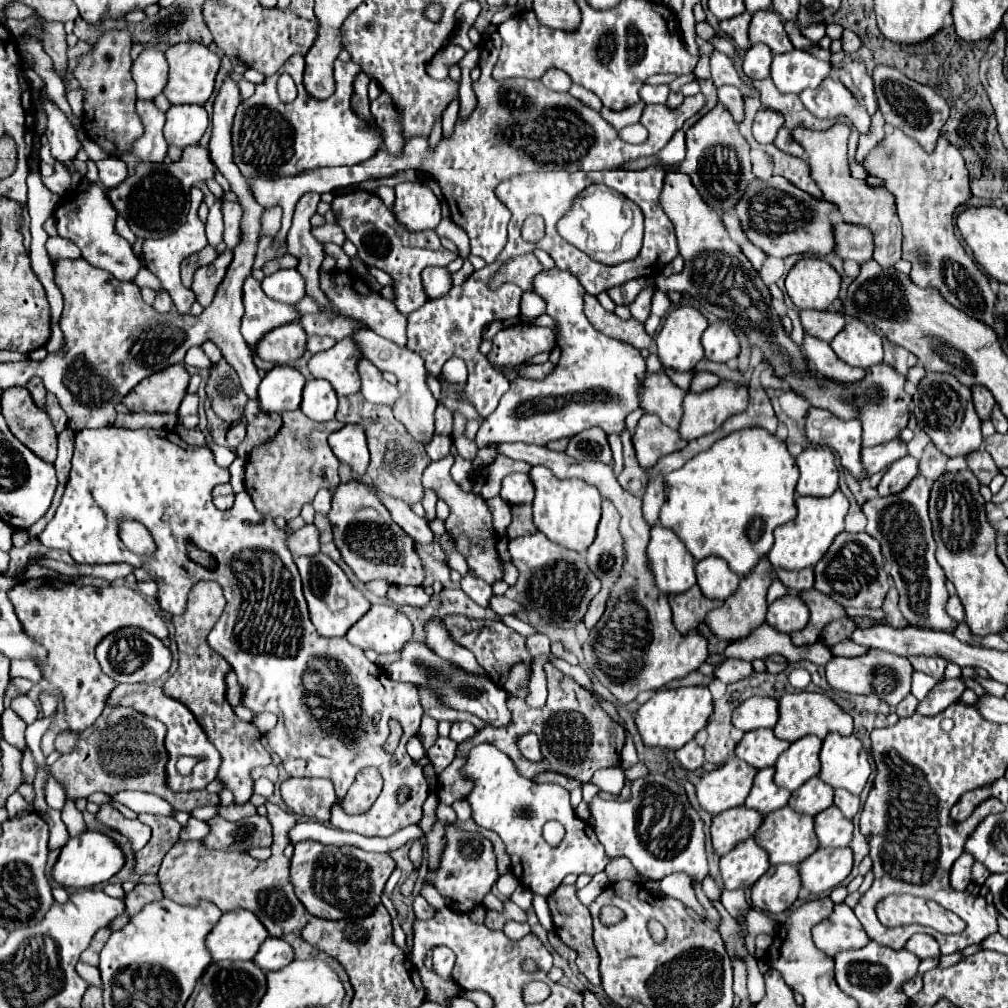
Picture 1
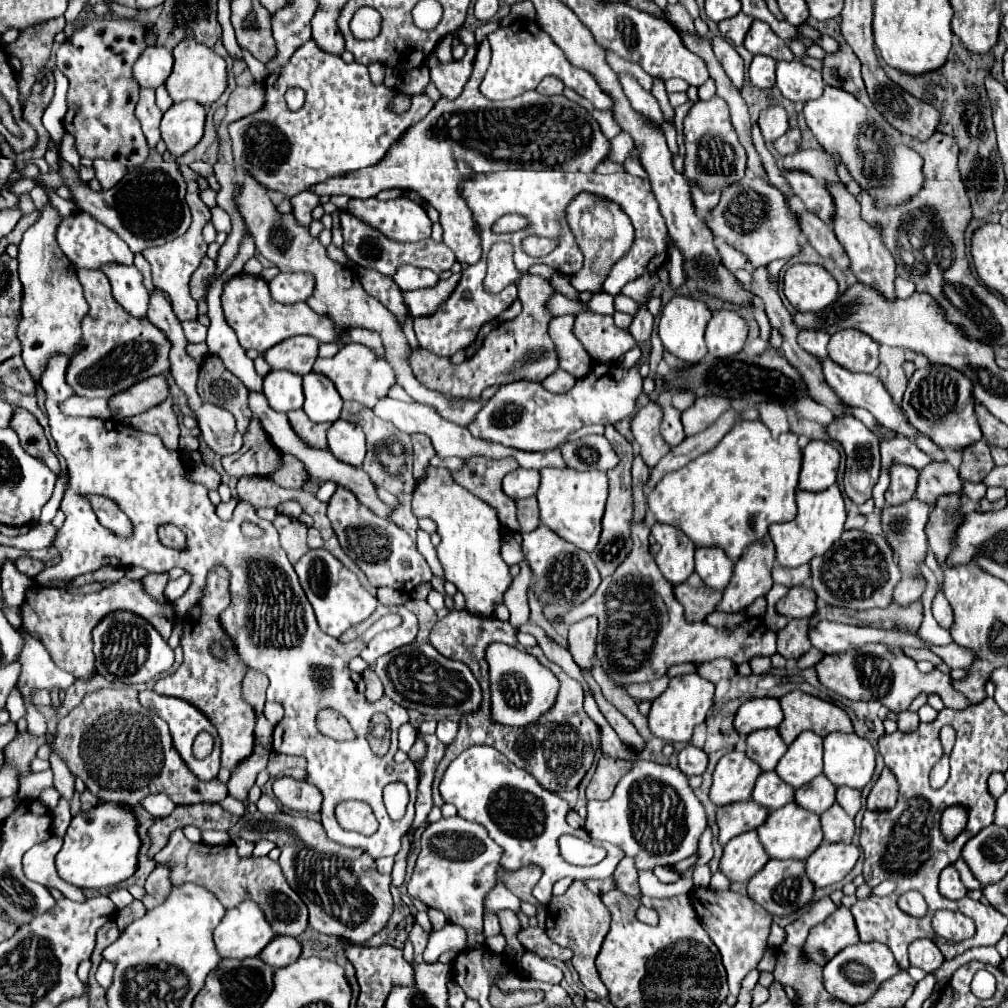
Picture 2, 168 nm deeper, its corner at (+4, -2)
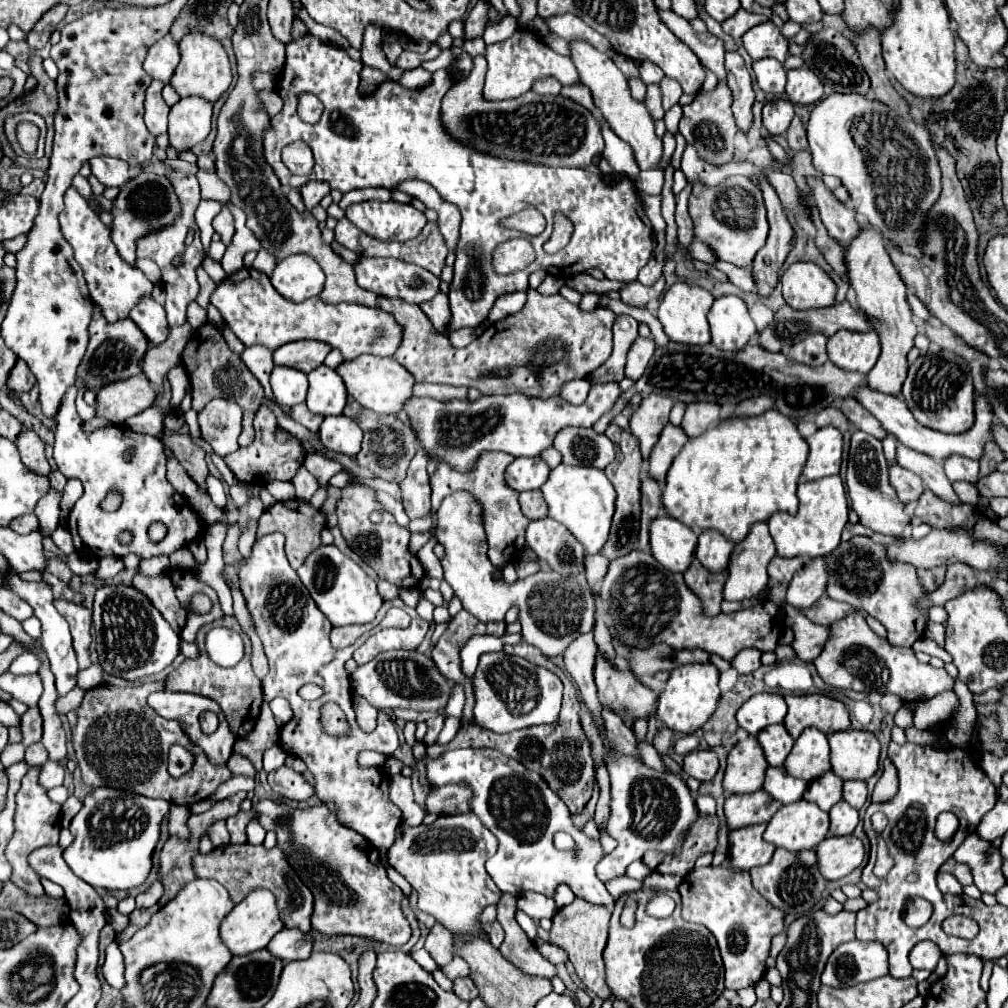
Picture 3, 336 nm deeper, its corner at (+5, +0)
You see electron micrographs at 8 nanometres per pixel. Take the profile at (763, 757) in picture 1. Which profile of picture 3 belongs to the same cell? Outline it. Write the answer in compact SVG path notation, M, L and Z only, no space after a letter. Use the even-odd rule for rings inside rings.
M783 723L779 725L769 725L769 729L763 729L757 735L757 741L765 753L765 759L771 767L781 767L785 757L789 755L791 747L793 747L793 737L787 733L787 729L783 727Z

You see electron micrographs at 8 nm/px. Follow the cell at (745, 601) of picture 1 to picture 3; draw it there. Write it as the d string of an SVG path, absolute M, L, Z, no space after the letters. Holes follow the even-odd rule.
M767 523L753 525L753 529L749 531L749 537L745 537L745 541L735 545L735 549L731 553L729 577L727 577L727 583L725 583L725 589L723 589L723 599L725 601L743 601L743 599L757 597L769 585L767 565L769 565L773 555L777 555L777 553L775 553L775 543L769 535Z

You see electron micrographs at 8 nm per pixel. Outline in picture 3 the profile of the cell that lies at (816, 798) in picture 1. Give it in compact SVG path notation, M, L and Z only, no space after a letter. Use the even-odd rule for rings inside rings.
M827 771L825 775L809 783L807 791L803 793L803 799L817 803L823 811L829 811L841 799L841 787L843 787L843 781L831 771Z

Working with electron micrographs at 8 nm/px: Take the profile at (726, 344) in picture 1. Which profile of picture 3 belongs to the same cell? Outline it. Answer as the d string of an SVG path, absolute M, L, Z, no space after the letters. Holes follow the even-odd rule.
M735 295L715 299L709 311L711 343L721 351L737 351L749 343L749 337L757 333L753 319L745 303Z

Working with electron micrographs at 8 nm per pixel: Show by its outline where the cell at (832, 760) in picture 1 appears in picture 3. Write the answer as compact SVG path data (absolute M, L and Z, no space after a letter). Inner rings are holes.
M837 731L829 735L831 771L843 781L867 781L879 765L881 745L871 731Z

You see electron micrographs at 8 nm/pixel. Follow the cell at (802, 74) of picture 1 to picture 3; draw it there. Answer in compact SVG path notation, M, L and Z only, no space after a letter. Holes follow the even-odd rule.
M791 69L787 71L787 85L785 95L791 103L799 105L813 105L823 97L821 79L811 69Z

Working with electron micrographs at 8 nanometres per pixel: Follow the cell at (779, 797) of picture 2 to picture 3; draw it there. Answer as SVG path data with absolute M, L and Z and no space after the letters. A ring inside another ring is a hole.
M767 767L765 781L763 781L763 789L775 801L787 805L787 803L793 803L793 801L797 801L797 799L803 797L803 791L807 789L807 781L795 779L791 775L787 775L779 767Z

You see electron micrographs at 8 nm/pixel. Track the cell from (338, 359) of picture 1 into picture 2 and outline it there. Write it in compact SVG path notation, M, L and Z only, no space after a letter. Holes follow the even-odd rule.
M348 343L344 345L334 357L330 359L316 359L314 371L326 375L332 379L332 383L338 387L338 393L344 401L358 401L366 407L374 407L378 399L384 399L390 391L390 387L396 385L396 375L390 363L382 357L376 357L368 347L362 347L360 343Z

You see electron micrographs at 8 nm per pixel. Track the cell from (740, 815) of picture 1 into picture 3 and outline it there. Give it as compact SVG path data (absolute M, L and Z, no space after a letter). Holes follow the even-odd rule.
M763 789L747 795L729 795L725 799L725 817L729 831L749 827L755 823L767 823L781 803L771 799Z

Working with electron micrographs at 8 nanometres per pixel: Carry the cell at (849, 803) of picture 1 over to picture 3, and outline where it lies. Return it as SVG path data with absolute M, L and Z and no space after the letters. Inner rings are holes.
M845 781L843 783L843 799L853 805L855 809L861 809L867 801L867 785L865 781Z

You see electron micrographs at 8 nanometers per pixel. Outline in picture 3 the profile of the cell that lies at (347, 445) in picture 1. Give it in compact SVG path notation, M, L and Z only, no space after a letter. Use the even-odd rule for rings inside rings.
M345 415L325 417L319 435L321 435L321 443L335 453L355 457L361 449L361 439L363 439L361 427Z

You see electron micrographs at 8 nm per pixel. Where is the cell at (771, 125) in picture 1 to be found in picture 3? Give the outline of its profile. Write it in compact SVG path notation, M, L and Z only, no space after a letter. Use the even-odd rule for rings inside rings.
M775 97L763 107L763 125L769 135L781 135L787 131L793 119L793 103L783 97Z

